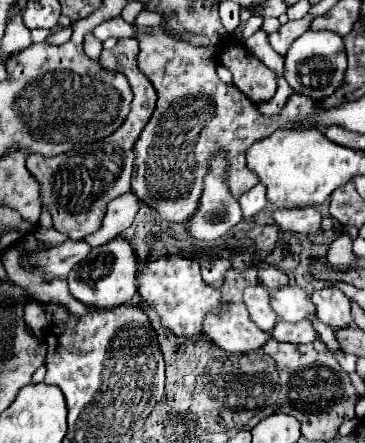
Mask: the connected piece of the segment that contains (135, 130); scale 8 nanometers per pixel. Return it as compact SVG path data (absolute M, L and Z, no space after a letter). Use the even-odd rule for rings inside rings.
M119 39L113 49L103 49L99 59L103 67L121 71L129 79L129 85L133 89L131 113L111 137L83 147L83 151L69 151L51 159L45 159L41 155L27 157L27 169L41 185L41 199L53 215L53 227L73 241L95 233L101 227L107 203L131 191L129 181L133 169L133 145L154 112L157 99L157 93L149 79L139 75L137 53L139 51L135 39Z

